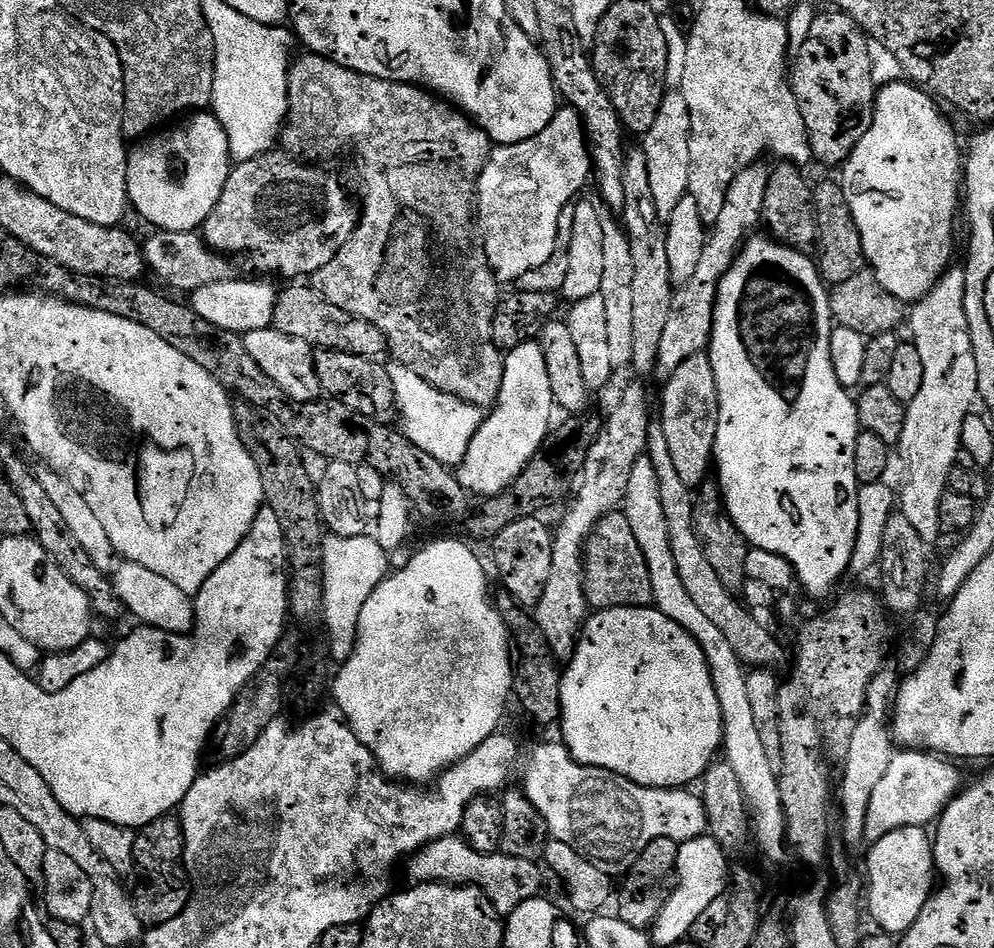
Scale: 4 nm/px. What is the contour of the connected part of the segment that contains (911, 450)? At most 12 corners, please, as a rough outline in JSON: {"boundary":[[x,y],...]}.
{"boundary":[[966,274],[910,308],[922,390],[906,405],[898,508],[941,539],[962,426],[978,400]]}

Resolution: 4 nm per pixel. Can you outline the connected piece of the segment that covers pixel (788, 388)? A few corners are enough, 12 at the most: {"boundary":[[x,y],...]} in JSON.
{"boundary":[[807,252],[720,283],[714,468],[751,547],[833,595],[856,545],[853,393]]}

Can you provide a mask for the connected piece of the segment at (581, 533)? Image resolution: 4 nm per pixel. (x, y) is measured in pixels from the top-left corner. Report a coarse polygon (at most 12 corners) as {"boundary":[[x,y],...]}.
{"boundary":[[630,385],[555,525],[534,619],[557,661],[590,615],[588,538],[623,505],[653,422]]}

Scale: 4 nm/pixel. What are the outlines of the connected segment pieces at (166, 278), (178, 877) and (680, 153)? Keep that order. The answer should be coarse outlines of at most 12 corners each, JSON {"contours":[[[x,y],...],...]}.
{"contours":[[[156,230],[144,263],[165,289],[233,279],[227,255],[199,231]],[[166,815],[134,842],[141,925],[178,918],[192,896],[183,823]],[[667,93],[643,133],[650,190],[667,222],[690,182],[690,106]]]}

